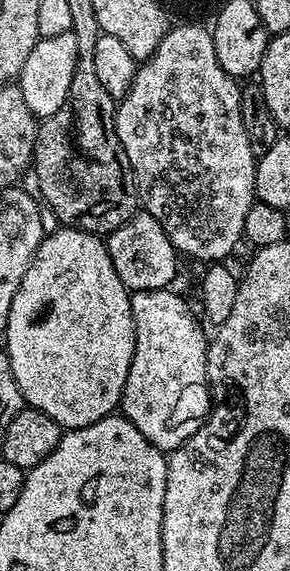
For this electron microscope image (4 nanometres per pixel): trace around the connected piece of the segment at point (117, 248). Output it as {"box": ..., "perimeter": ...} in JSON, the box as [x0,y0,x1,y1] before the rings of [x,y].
{"box":[105,210,177,292],"perimeter":[[[142,210],[136,211],[135,217],[125,222],[125,226],[113,230],[106,237],[105,243],[109,258],[117,270],[117,278],[121,278],[123,285],[131,292],[157,290],[174,285],[177,253],[165,230],[161,230],[161,222],[157,222],[157,218]]]}

